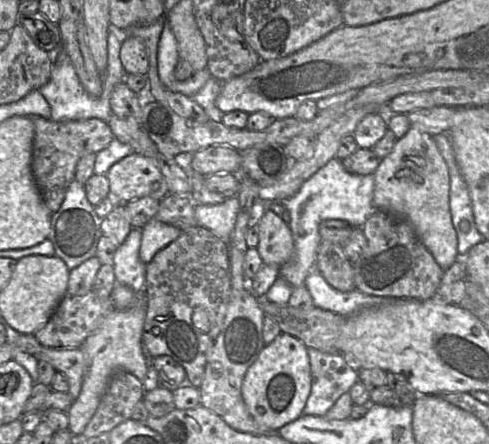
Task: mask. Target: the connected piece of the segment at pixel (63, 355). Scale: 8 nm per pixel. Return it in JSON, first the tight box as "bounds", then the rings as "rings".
{"bounds":[33,347,85,400],"rings":[[[42,347],[39,354],[35,354],[33,356],[35,356],[38,361],[43,360],[51,364],[56,372],[62,372],[68,380],[68,393],[73,397],[74,400],[79,396],[85,371],[85,357],[80,348]]]}

